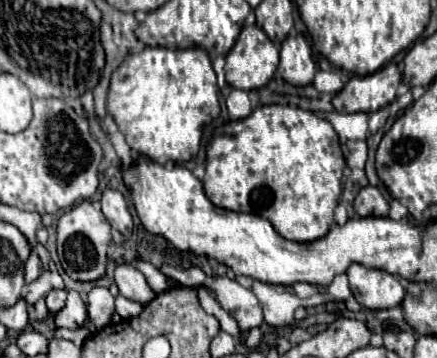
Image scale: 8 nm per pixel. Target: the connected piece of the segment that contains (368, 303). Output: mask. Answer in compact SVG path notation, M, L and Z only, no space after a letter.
M351 264L347 278L353 296L365 310L389 310L399 306L405 298L405 288L401 286L399 278L391 276L389 272Z

